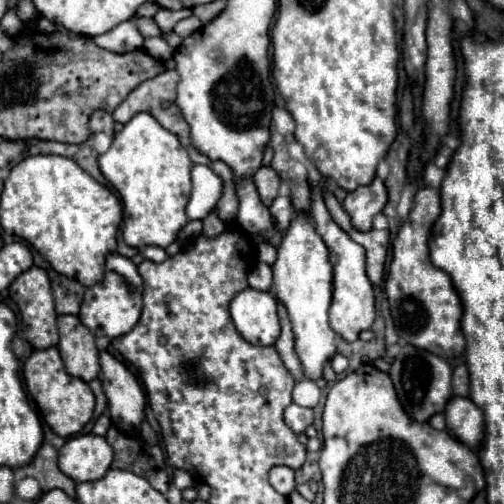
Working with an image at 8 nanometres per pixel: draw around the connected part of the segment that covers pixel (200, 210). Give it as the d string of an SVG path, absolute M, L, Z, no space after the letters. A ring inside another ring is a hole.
M206 165L192 167L192 195L186 207L188 219L204 219L222 197L222 179Z

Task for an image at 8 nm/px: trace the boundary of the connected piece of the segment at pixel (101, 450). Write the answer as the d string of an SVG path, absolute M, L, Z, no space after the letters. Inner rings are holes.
M78 435L70 437L58 455L58 467L76 483L98 481L112 463L112 447L104 437Z

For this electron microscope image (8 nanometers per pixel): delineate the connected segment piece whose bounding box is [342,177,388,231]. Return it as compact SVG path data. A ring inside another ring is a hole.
M376 177L370 185L358 187L356 191L348 193L342 207L352 219L352 227L358 231L370 231L372 229L372 217L380 213L386 205L386 187Z

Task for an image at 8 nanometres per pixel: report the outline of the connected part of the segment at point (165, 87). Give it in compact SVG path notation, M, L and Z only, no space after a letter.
M176 69L164 71L158 77L144 81L126 97L124 103L116 107L116 111L112 113L114 121L128 123L136 113L146 111L170 133L178 135L180 139L188 139L190 137L188 123L184 121L180 109L174 103L176 83L178 83Z

